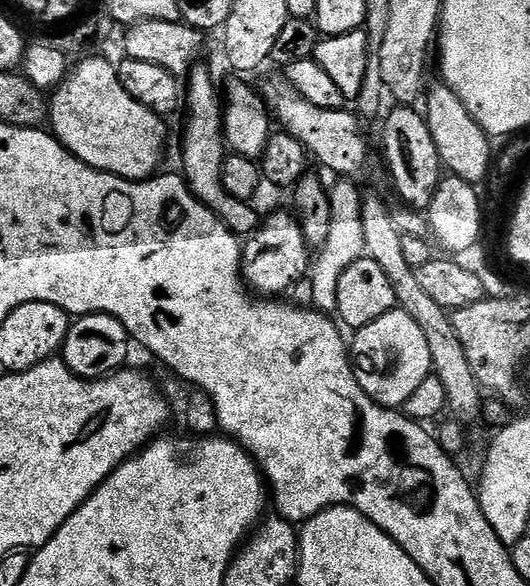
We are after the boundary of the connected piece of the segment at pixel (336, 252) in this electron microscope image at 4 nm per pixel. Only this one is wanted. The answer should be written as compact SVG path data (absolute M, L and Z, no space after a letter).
M340 178L336 182L329 191L331 215L328 238L319 247L319 255L316 260L312 260L307 276L307 284L311 287L312 306L330 317L337 315L337 285L341 275L366 252L362 223L362 192L359 193L354 180Z

